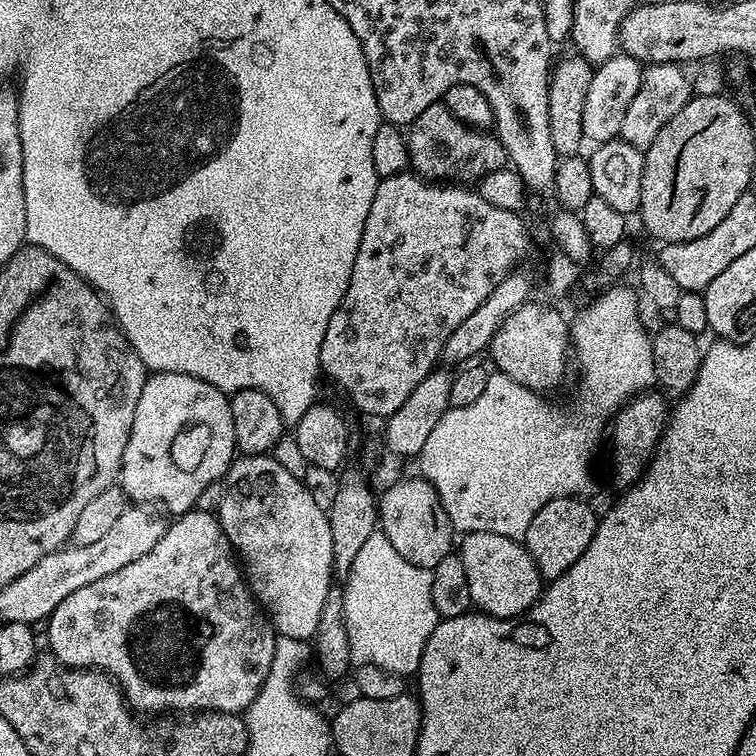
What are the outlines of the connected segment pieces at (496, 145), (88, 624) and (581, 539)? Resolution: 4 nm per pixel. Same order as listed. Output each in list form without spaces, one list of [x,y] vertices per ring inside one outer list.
[[[442,102],[426,106],[426,110],[422,110],[422,114],[418,114],[418,118],[414,118],[414,122],[407,125],[406,139],[408,141],[408,163],[411,171],[417,176],[423,176],[425,180],[433,182],[478,182],[494,170],[509,167],[508,151],[502,146],[499,135],[466,126],[458,118],[454,118],[454,114],[450,114],[450,110]]]
[[[193,510],[181,512],[173,520],[176,521],[173,524],[171,521],[165,527],[162,538],[154,542],[154,550],[142,554],[142,558],[130,562],[128,566],[122,566],[122,570],[114,570],[114,574],[106,574],[106,578],[98,578],[98,582],[90,582],[90,586],[82,586],[82,590],[74,590],[70,598],[62,598],[62,602],[58,602],[58,606],[48,615],[46,621],[47,651],[55,656],[56,661],[65,668],[94,668],[98,672],[105,672],[119,684],[128,707],[137,713],[199,714],[204,711],[247,713],[254,698],[258,698],[258,690],[262,690],[270,674],[270,666],[274,662],[276,653],[278,633],[272,627],[264,609],[257,604],[256,597],[252,595],[252,589],[248,587],[242,575],[238,557],[232,551],[232,544],[226,538],[219,519],[211,512]]]
[[[563,496],[546,502],[546,506],[542,506],[538,514],[534,514],[522,543],[534,558],[545,581],[551,582],[566,574],[566,570],[570,570],[570,566],[574,566],[574,562],[582,558],[586,546],[590,546],[590,538],[594,538],[598,516],[597,513],[592,513],[588,503],[584,498]]]

